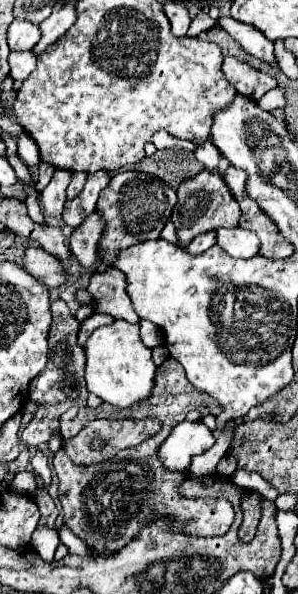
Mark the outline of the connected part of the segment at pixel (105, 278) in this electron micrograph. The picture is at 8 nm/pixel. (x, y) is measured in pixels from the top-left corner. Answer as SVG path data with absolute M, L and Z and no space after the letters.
M109 267L103 273L95 273L89 283L89 295L95 299L93 307L97 313L109 313L115 319L125 319L129 323L137 323L139 315L131 307L131 299L127 295L127 277Z

